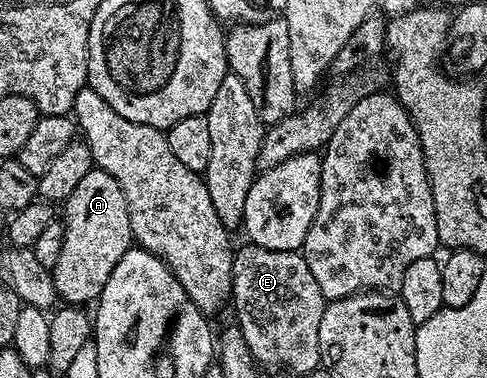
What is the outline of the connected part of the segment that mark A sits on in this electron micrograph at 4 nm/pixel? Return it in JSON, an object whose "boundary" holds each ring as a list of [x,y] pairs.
{"boundary":[[[93,167],[89,175],[85,175],[85,179],[77,183],[73,195],[69,195],[62,209],[61,220],[65,231],[65,243],[61,245],[60,258],[51,268],[51,278],[60,302],[83,307],[88,304],[86,301],[98,302],[105,283],[109,283],[109,275],[113,275],[113,267],[117,267],[121,255],[125,255],[127,250],[132,248],[129,207],[125,203],[125,191],[121,191],[121,183],[117,183],[117,179],[113,179],[113,175],[109,175],[104,169]]]}

